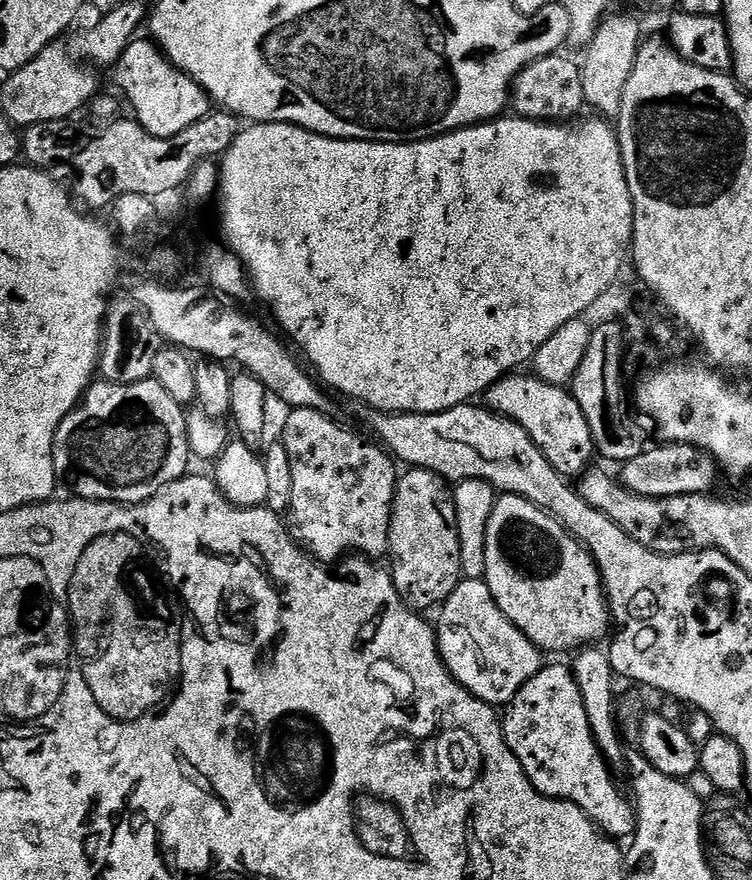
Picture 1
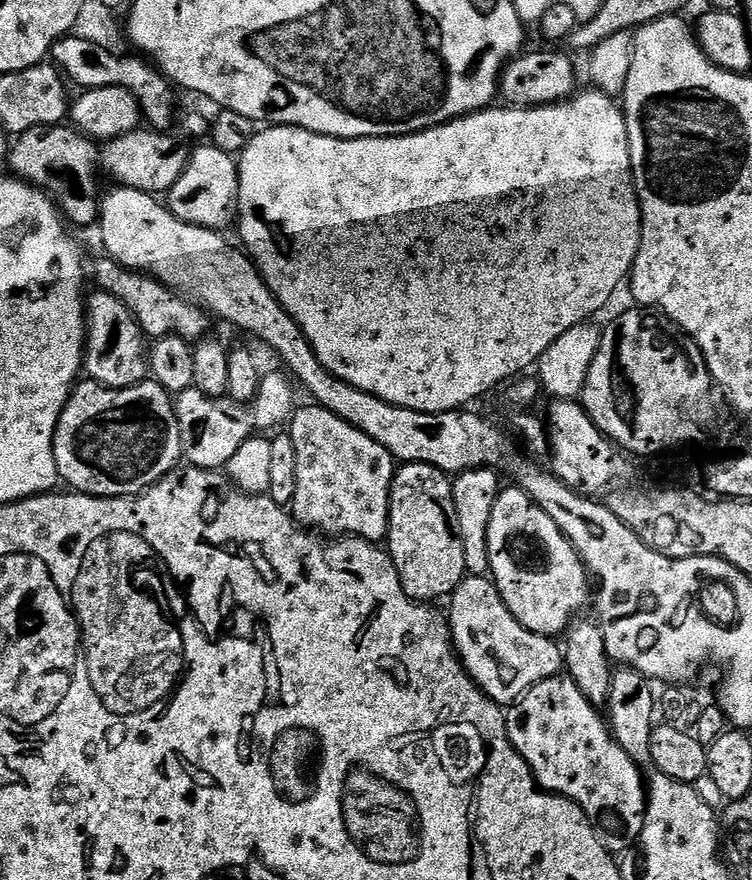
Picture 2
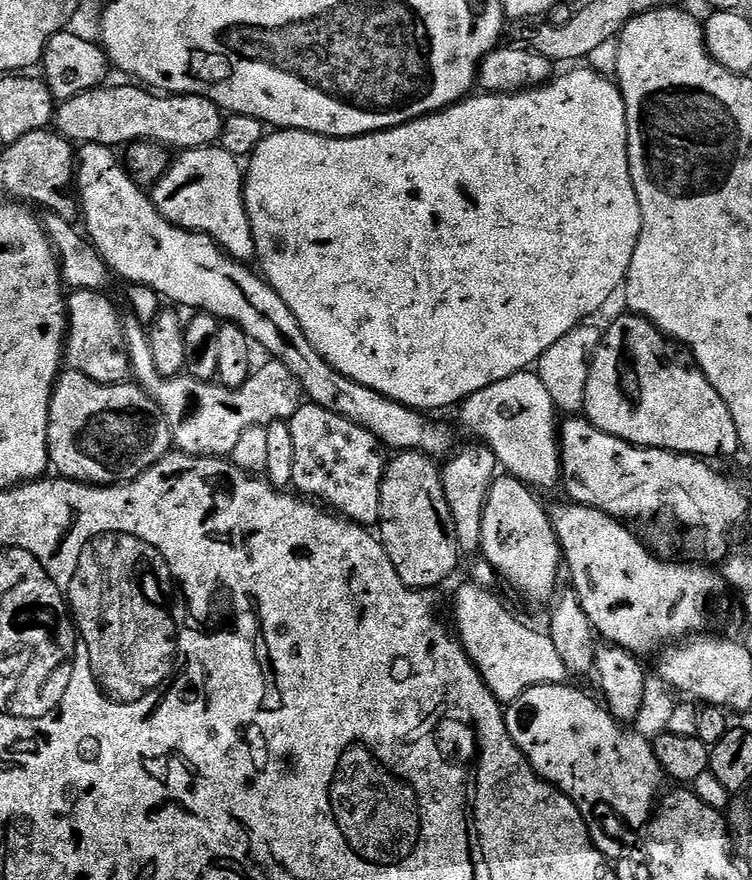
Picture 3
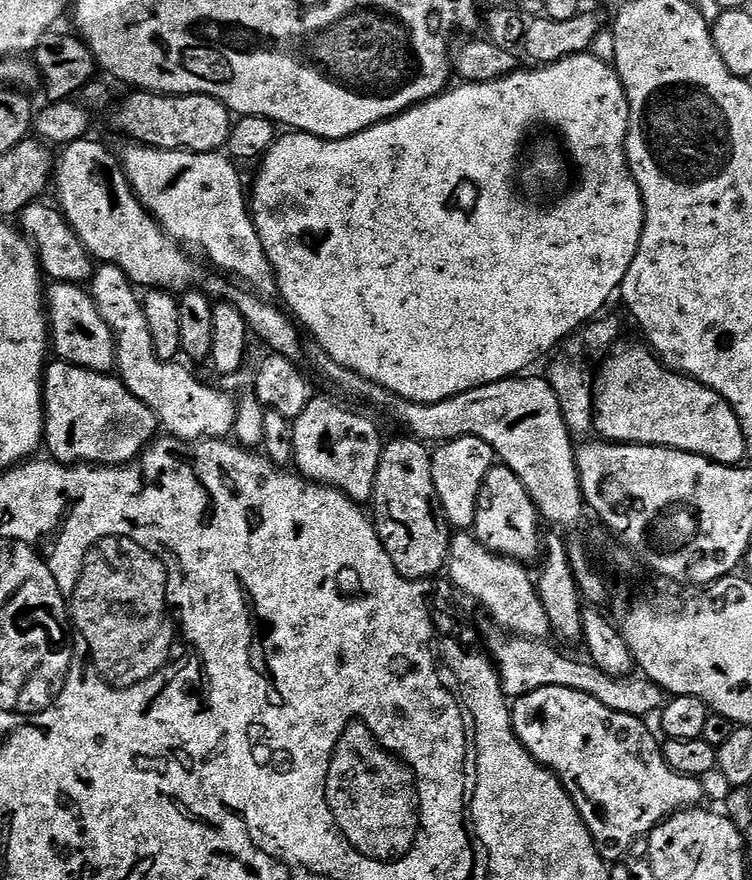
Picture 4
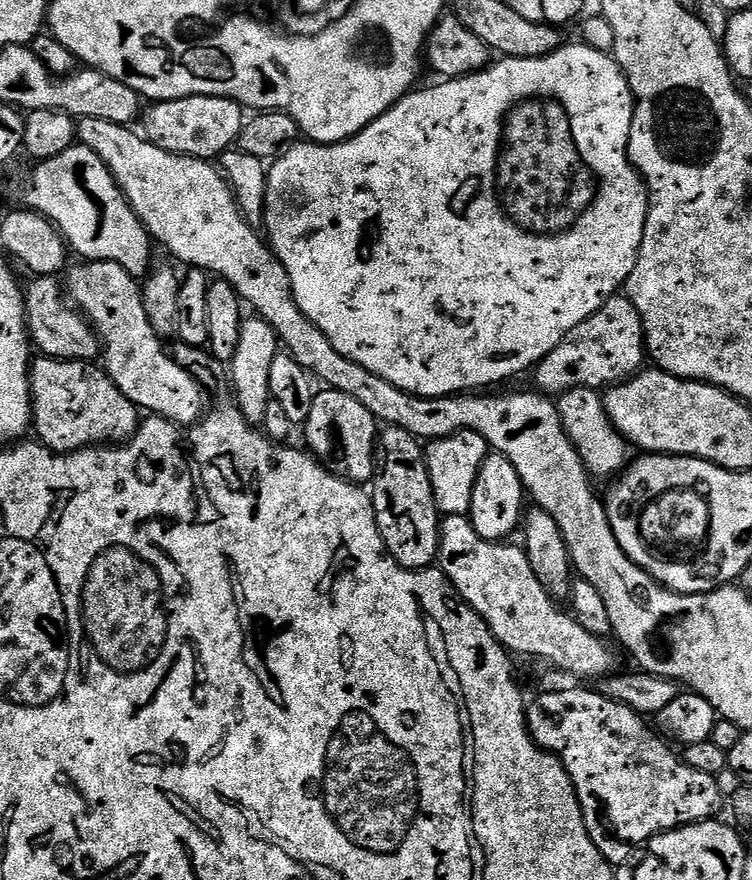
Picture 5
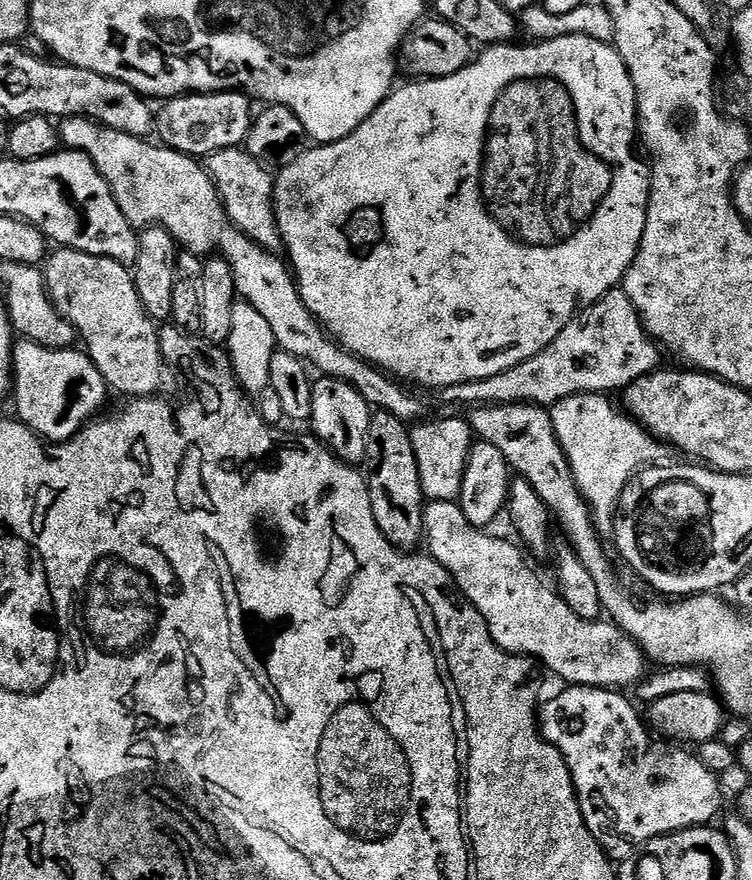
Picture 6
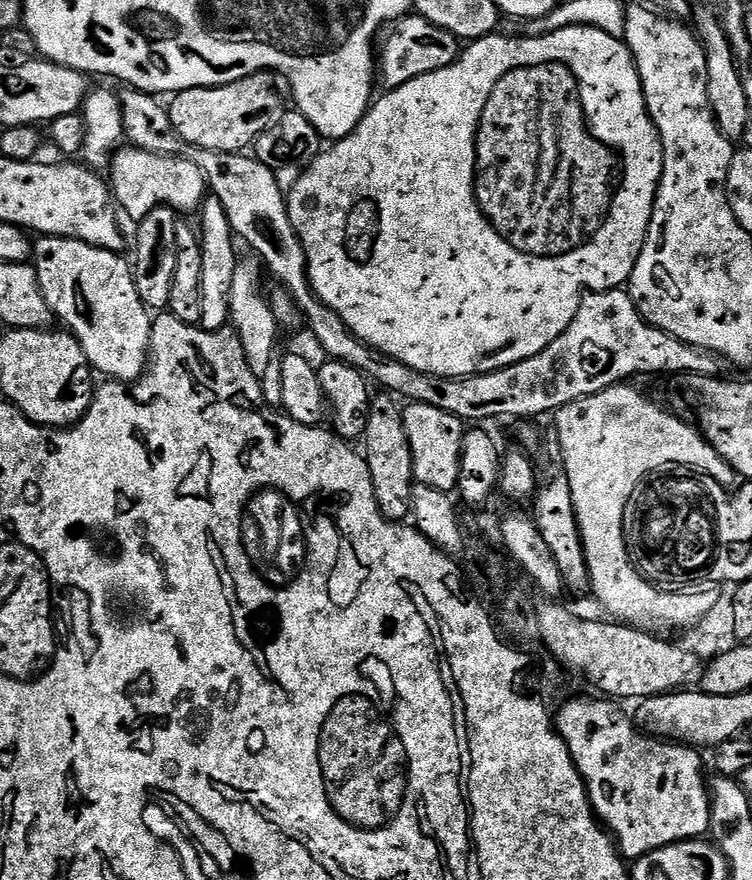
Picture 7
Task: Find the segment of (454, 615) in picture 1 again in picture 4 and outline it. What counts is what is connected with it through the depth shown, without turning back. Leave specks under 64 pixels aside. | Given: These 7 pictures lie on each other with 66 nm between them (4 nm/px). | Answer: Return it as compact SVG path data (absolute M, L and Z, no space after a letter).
M492 630L486 636L486 651L500 675L500 685L509 698L525 696L546 686L562 686L570 690L578 690L582 694L590 694L590 698L598 698L602 706L610 706L610 710L645 718L652 711L663 709L666 704L666 693L643 674L627 676L611 676L591 662L583 659L571 660L563 656L556 648L551 648L544 640L529 640L526 636L513 636L503 630Z

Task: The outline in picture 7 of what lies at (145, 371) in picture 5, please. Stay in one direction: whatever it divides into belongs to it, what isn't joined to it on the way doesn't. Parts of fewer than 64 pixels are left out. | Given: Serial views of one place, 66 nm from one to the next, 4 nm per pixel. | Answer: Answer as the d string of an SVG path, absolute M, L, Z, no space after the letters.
M45 236L34 244L34 267L53 317L58 318L59 323L61 320L64 323L61 325L75 336L93 369L112 382L131 382L143 376L149 365L148 349L152 337L153 317L142 298L138 298L138 286L132 277L129 261L124 258L65 236Z

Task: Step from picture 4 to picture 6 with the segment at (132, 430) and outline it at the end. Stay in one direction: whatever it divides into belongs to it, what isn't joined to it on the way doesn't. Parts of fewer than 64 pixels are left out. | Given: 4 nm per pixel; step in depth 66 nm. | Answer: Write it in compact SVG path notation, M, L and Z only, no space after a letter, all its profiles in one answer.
M21 339L12 351L14 363L14 400L16 396L16 412L21 424L30 431L53 445L59 446L65 440L73 440L79 432L97 415L96 411L110 397L108 383L102 378L98 366L94 366L92 357L87 351L71 348L47 348L33 340Z

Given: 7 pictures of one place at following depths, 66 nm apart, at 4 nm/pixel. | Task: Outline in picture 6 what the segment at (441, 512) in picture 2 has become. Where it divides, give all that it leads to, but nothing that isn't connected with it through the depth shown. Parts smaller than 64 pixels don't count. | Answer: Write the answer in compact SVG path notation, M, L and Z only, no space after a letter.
M377 411L370 422L368 435L367 467L372 467L372 476L367 477L370 490L370 506L374 506L374 518L382 530L382 534L395 548L401 550L416 550L424 540L424 506L426 497L422 490L422 482L418 472L418 458L414 456L412 434L407 423L400 421L388 412Z

